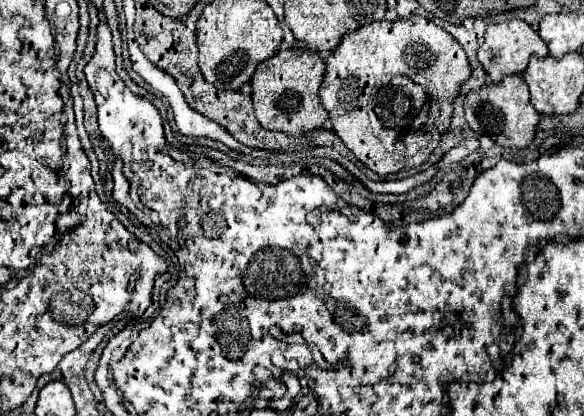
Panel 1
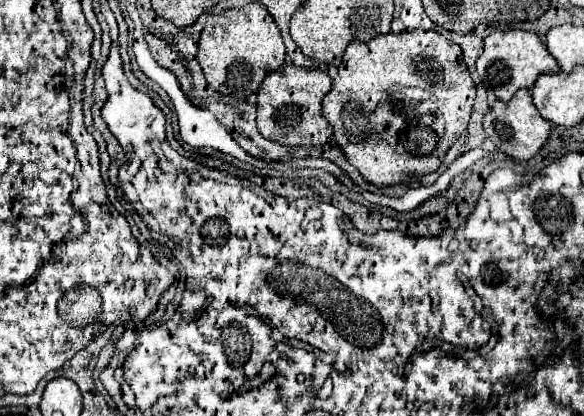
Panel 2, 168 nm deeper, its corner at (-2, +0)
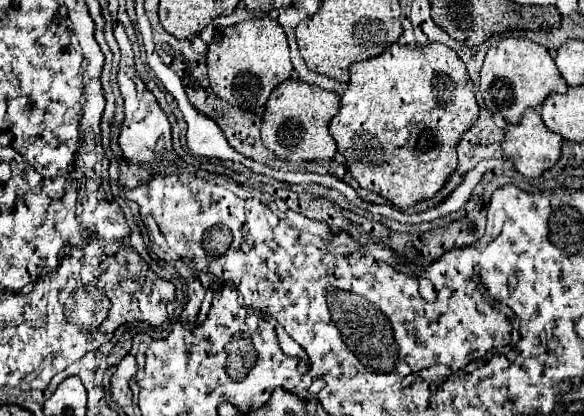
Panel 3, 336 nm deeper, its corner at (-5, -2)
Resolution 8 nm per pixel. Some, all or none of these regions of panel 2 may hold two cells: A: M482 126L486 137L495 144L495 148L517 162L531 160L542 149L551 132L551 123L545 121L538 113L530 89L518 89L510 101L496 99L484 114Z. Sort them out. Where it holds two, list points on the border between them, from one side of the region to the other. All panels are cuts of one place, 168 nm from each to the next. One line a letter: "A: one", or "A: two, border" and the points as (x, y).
A: one

